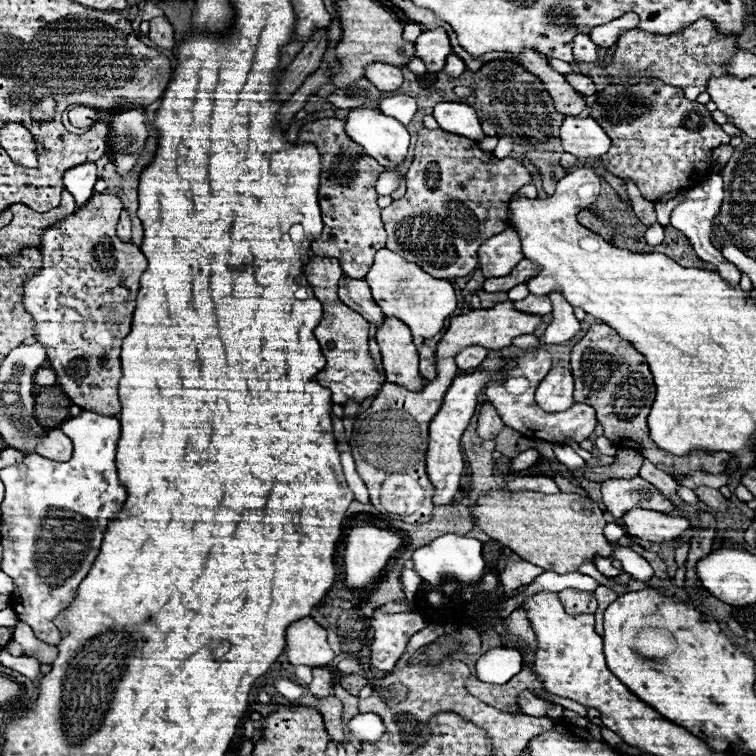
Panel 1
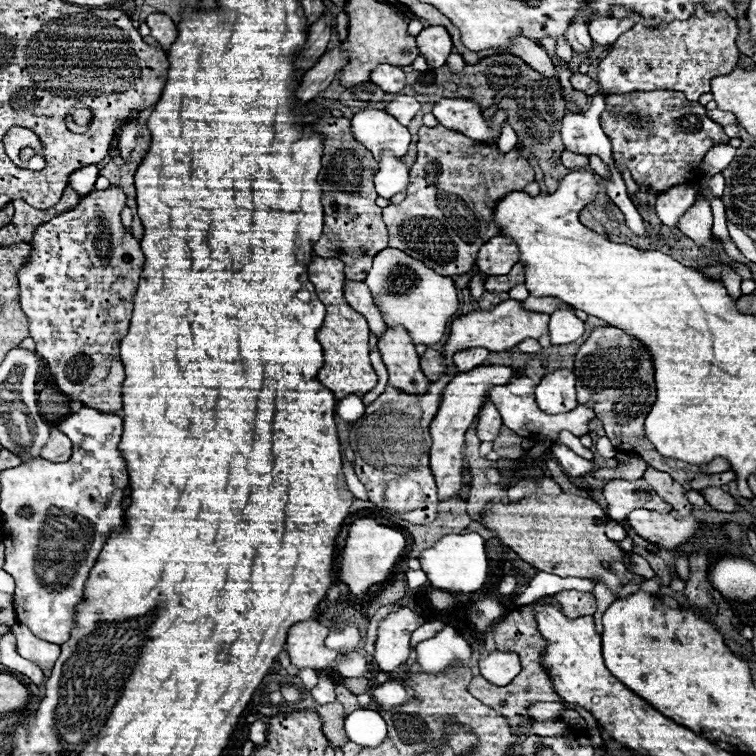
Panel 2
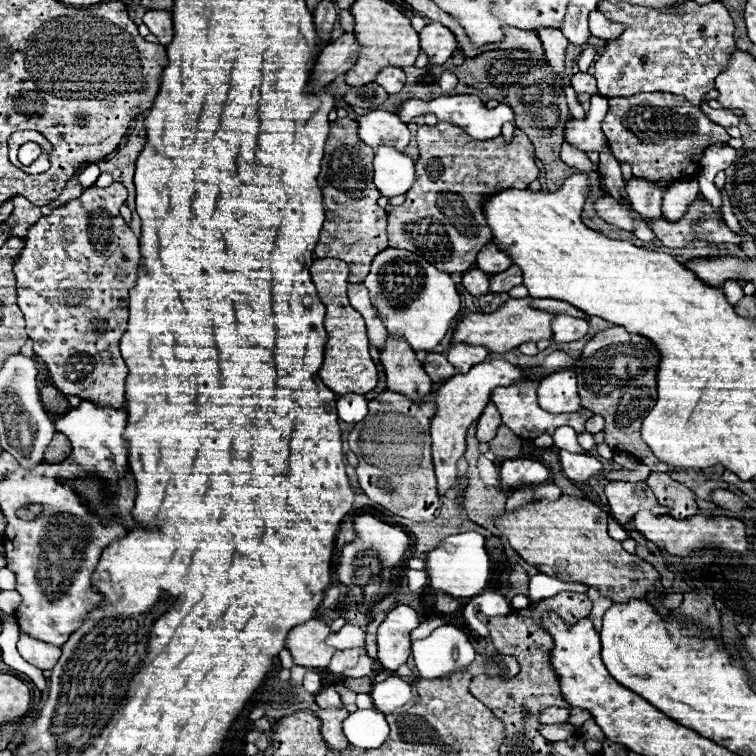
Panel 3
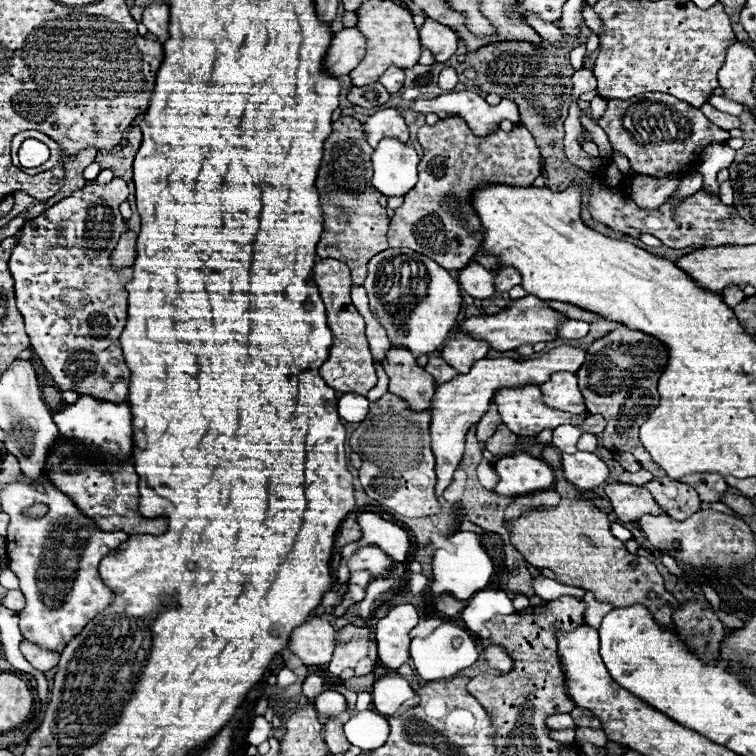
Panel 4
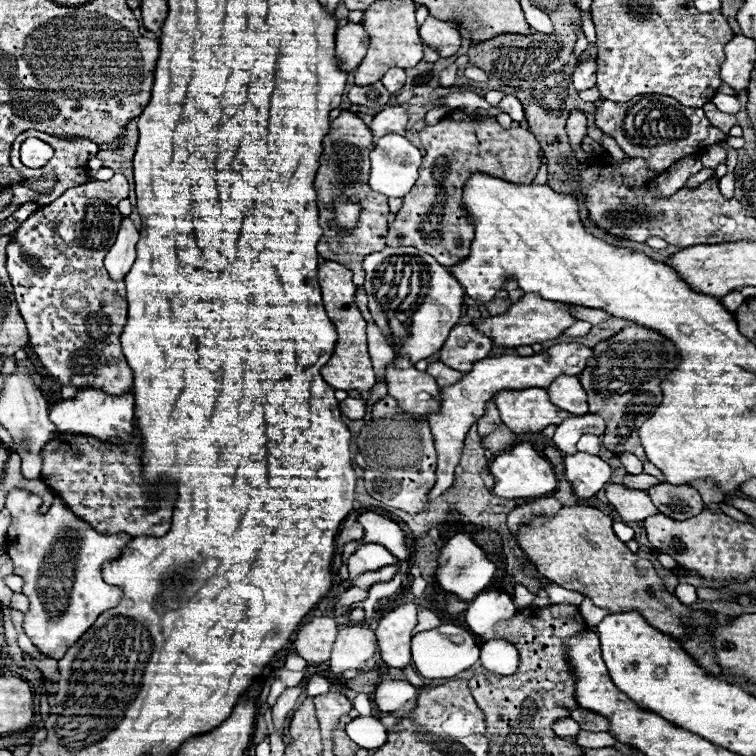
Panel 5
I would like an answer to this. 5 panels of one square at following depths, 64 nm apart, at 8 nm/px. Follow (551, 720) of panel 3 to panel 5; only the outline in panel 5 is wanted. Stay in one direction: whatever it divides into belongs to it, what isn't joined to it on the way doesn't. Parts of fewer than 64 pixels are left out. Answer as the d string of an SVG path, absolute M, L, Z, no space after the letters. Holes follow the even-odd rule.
M566 718L566 720L554 722L554 732L558 732L558 736L562 736L562 738L574 740L580 734L580 726L572 718Z

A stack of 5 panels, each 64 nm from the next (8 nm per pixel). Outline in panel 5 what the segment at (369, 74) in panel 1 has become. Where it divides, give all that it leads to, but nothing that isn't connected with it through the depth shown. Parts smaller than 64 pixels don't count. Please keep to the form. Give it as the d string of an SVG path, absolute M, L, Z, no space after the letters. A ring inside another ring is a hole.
M390 68L390 70L384 74L384 78L382 78L382 84L384 84L390 92L402 90L404 82L406 82L406 74L404 74L402 68Z

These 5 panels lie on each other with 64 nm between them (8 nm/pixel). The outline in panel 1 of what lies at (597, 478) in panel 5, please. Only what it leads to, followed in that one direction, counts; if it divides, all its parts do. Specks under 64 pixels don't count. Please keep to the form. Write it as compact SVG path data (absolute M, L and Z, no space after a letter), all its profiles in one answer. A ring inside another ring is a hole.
M556 444L556 446L554 446L554 454L556 454L556 458L558 458L568 470L582 470L582 468L586 468L586 462L584 462L570 446Z

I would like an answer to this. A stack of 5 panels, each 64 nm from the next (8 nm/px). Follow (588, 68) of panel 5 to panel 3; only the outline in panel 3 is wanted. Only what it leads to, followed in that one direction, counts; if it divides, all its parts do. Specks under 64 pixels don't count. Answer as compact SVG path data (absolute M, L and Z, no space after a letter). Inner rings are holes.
M578 72L578 74L574 74L574 76L572 76L572 88L576 90L576 94L582 94L582 92L596 94L596 92L598 92L594 76L590 76L588 72Z

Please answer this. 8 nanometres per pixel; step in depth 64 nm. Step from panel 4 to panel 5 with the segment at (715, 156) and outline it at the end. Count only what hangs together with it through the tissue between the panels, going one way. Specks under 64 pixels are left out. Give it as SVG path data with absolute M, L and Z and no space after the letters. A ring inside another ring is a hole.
M714 144L714 146L708 146L708 148L702 152L700 158L702 158L702 164L704 164L706 168L716 168L718 164L726 162L726 150L724 150L722 146Z

